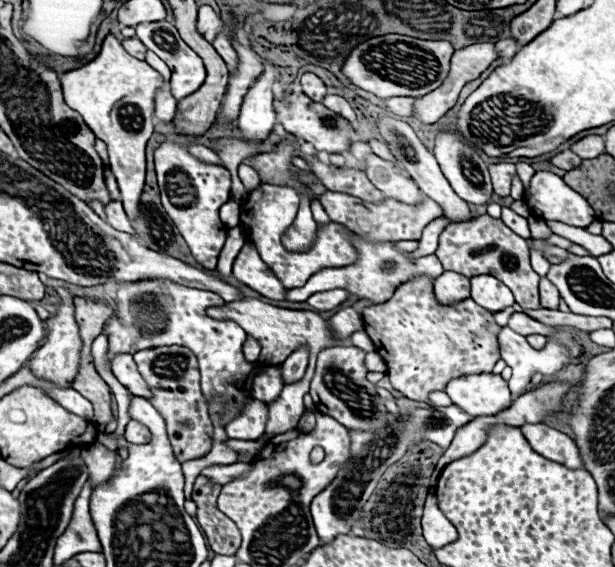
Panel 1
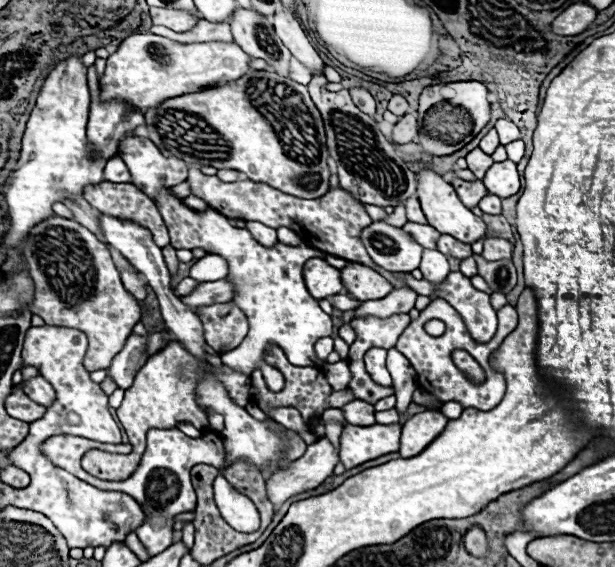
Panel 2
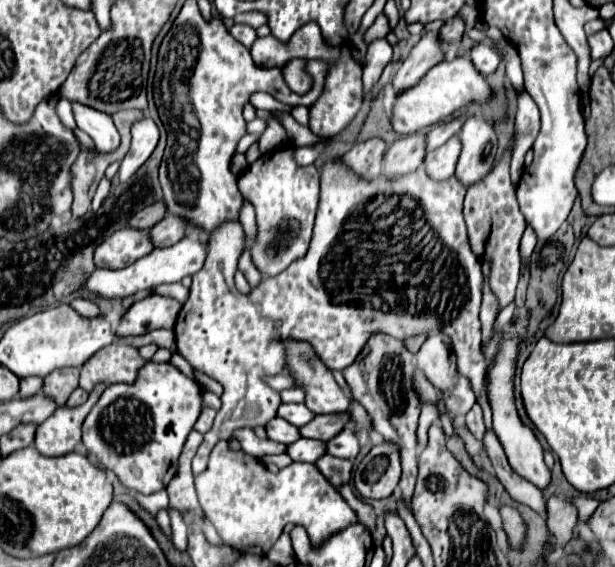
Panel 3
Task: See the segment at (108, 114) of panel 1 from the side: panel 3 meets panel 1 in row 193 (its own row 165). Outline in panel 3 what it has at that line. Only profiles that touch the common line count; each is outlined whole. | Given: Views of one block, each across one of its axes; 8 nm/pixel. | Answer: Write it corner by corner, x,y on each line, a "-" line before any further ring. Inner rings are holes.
150,116
138,120
132,126
132,146
128,154
124,156
120,170
118,170
120,182
126,182
130,176
134,176
134,172
150,158
150,154
154,152
158,144
158,138
160,138
158,126

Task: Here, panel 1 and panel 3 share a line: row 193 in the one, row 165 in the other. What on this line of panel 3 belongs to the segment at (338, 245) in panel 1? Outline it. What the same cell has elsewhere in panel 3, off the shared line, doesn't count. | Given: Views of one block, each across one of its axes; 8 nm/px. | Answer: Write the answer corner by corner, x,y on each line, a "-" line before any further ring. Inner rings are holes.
282,146
250,164
238,178
238,188
256,208
258,234
248,246
252,262
264,278
276,276
308,252
320,196
320,172
314,166
298,166
292,160
290,146

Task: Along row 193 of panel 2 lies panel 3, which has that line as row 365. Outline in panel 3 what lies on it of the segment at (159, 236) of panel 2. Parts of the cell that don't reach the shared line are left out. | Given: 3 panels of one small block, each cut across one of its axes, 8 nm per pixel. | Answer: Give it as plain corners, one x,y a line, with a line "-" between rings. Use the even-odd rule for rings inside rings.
112,344
92,356
80,370
80,388
90,392
96,382
132,384
144,360
138,350
126,344

